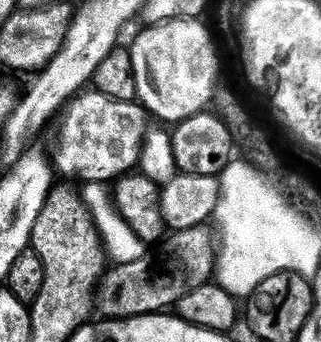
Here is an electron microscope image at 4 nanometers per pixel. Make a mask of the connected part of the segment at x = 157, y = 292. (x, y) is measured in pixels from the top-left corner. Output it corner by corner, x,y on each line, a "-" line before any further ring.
208,225
182,229
173,232
172,238
169,236
153,257
152,254
145,255
142,259
134,259
134,263
113,264
96,287
94,305
99,316
104,319
123,319
162,313
176,307
192,289
209,284
216,268
216,245
210,235
212,233

